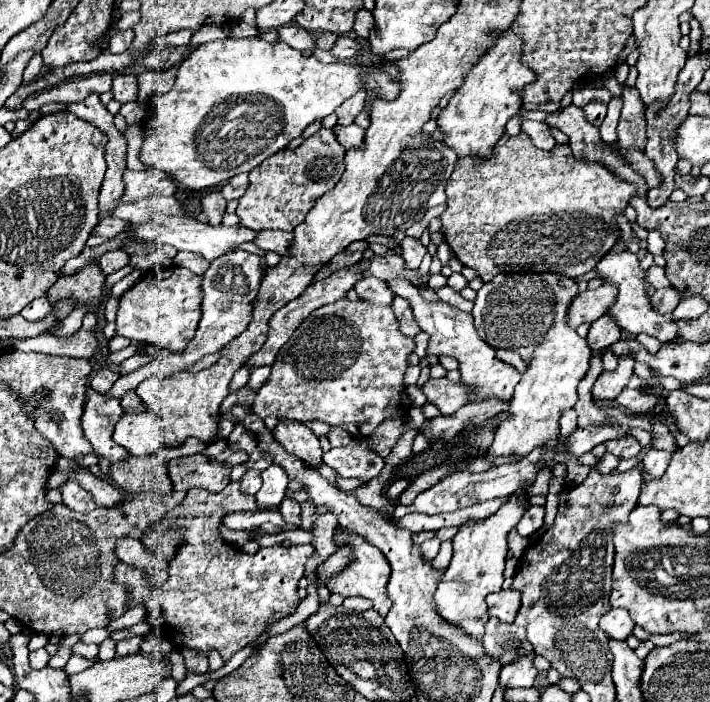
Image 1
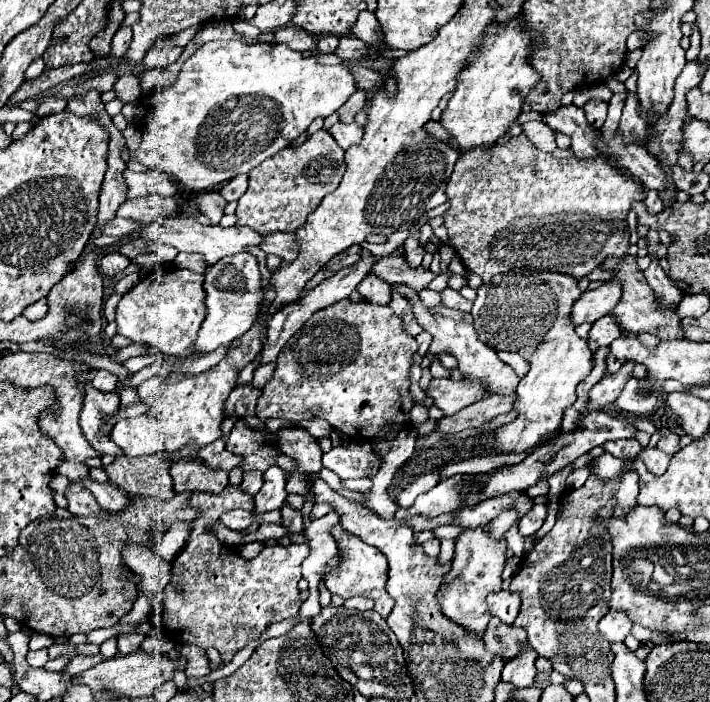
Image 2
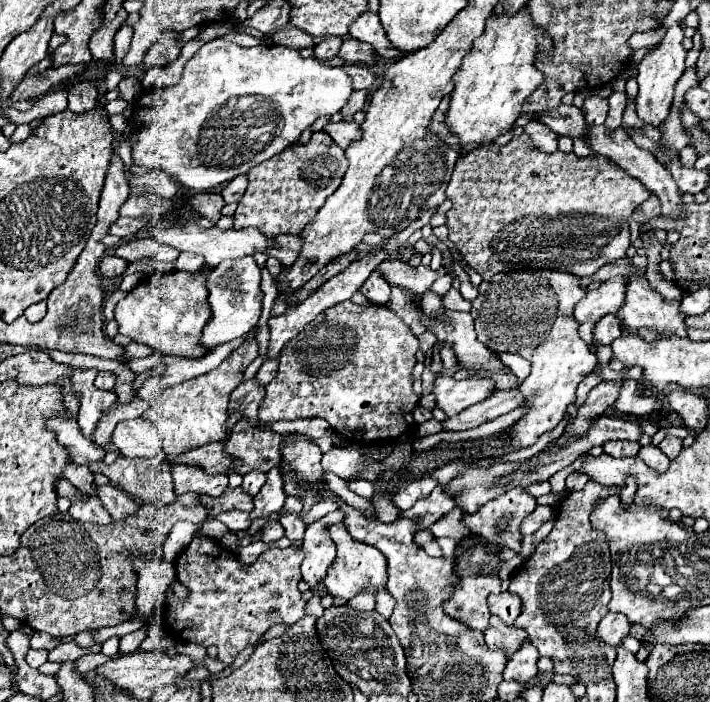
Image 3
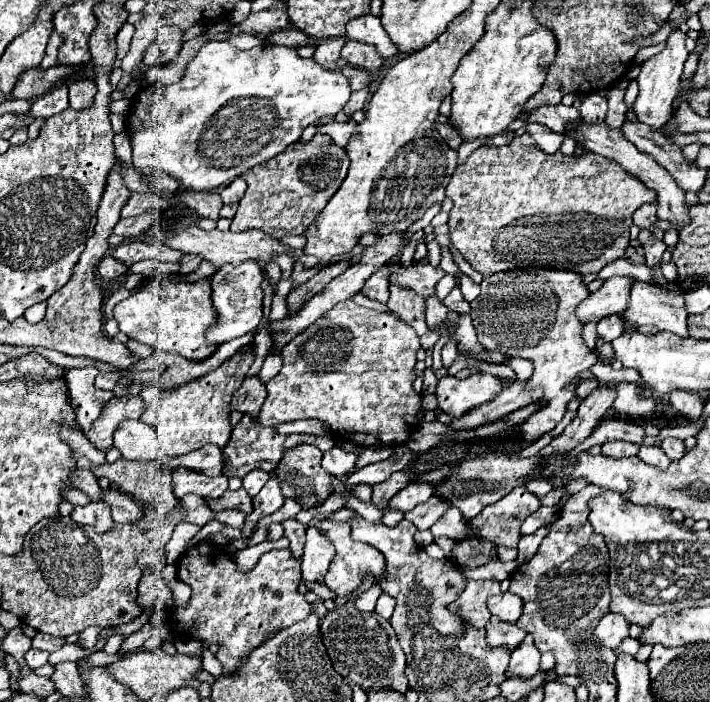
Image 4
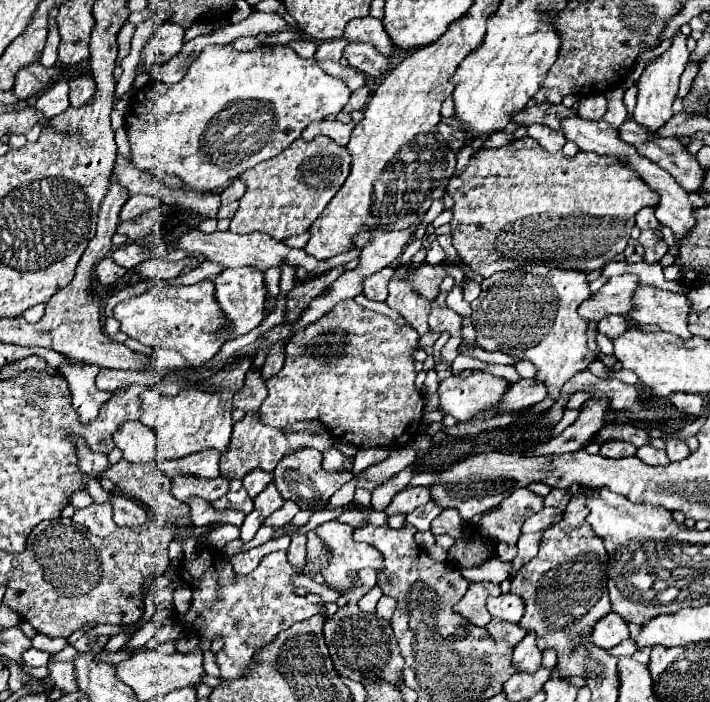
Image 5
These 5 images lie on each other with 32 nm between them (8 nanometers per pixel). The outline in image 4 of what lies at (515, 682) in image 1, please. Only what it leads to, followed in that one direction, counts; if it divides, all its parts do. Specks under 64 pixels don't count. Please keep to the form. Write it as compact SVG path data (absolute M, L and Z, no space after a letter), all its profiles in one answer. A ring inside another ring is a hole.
M532 636L524 638L524 644L520 644L520 648L516 648L516 652L512 652L512 660L508 666L508 676L534 676L540 670L540 652L534 646Z

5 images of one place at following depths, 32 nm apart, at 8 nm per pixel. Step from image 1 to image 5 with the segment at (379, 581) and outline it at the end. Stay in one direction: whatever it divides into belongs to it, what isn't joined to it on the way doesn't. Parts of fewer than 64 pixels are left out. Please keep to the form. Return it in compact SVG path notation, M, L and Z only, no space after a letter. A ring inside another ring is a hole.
M326 522L316 528L318 538L324 542L324 548L328 552L328 566L322 568L322 576L326 584L330 584L340 594L350 588L354 582L348 578L348 572L362 570L366 566L372 566L380 570L382 556L372 548L370 544L354 542L352 538L352 526L342 522ZM382 596L380 602L378 602L378 608L376 608L376 614L384 620L390 620L394 608L396 608L396 600L392 600L390 596Z

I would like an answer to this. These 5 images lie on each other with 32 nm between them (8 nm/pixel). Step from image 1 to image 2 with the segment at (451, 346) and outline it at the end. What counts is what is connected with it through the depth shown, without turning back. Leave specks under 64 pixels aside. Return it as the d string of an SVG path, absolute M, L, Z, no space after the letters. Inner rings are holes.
M394 284L394 288L402 294L402 296L408 296L412 308L414 308L414 314L416 314L416 320L418 324L430 332L434 336L434 342L430 344L430 352L432 354L440 354L440 352L450 352L452 356L456 356L458 360L458 370L464 374L466 380L484 380L490 384L490 392L488 394L512 394L516 390L516 384L520 382L518 374L508 366L504 364L498 354L486 346L484 342L478 340L476 336L476 330L474 330L474 324L472 324L472 316L466 314L466 312L460 312L460 310L452 310L452 308L446 308L444 304L436 306L436 308L426 308L418 294L404 286L404 284Z

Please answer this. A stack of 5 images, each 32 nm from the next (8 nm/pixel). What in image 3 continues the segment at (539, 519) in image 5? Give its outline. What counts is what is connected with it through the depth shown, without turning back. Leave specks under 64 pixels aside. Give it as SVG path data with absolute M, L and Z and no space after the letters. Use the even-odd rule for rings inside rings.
M538 506L532 514L528 514L520 526L520 532L526 536L526 534L534 534L546 520L554 518L556 510L552 506Z

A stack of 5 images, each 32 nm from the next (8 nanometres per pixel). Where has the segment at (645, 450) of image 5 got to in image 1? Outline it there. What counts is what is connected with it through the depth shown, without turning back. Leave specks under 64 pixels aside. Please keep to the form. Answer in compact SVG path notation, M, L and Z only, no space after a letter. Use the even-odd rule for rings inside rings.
M648 448L642 456L642 462L644 462L644 468L648 474L652 474L654 478L660 478L666 468L668 468L668 462L670 462L672 454L670 452L662 452L662 450L656 450L656 448Z

